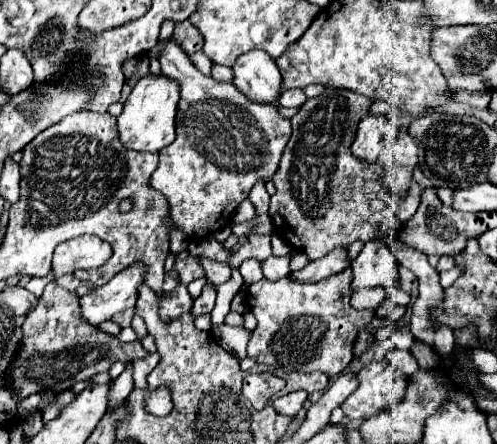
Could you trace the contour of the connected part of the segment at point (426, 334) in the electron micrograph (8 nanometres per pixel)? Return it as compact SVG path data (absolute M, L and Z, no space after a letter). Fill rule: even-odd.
M329 87L323 95L307 99L299 107L299 111L291 117L291 139L283 151L279 169L271 179L275 183L275 195L269 203L269 215L275 225L275 235L307 253L309 259L319 259L337 247L347 249L355 241L383 237L391 247L395 261L419 277L419 299L413 305L411 333L446 358L455 347L453 331L431 321L431 309L443 301L439 273L427 263L427 257L421 251L407 247L397 235L401 223L417 211L421 189L417 181L411 179L411 189L405 199L397 201L383 183L383 163L367 163L351 153L357 125L369 111L371 103L373 101L365 95Z

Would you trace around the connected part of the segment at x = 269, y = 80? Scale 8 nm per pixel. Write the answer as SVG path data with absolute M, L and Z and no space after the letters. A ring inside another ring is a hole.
M261 49L241 55L235 65L235 87L255 103L277 103L283 77L275 61Z

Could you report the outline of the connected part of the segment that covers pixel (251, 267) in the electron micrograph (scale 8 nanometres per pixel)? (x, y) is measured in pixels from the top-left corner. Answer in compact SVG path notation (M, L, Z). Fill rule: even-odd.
M251 257L251 259L245 259L245 261L241 263L239 271L241 271L241 275L243 275L243 281L245 281L247 285L251 285L251 283L257 283L257 281L263 277L263 271L261 271L261 261L259 261L259 259L255 259L255 257Z

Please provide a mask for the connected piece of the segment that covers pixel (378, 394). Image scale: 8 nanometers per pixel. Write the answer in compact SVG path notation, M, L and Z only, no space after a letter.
M371 361L359 373L359 387L343 401L343 411L349 419L369 419L379 411L391 407L391 403L403 397L407 387L407 375L387 361Z

